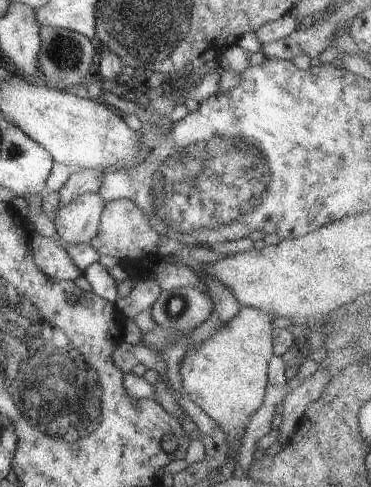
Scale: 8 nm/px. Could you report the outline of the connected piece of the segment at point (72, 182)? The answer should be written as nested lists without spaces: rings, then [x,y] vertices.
[[[83,168],[72,172],[66,184],[59,188],[59,207],[65,207],[76,196],[84,193],[98,193],[108,170],[100,168]]]

